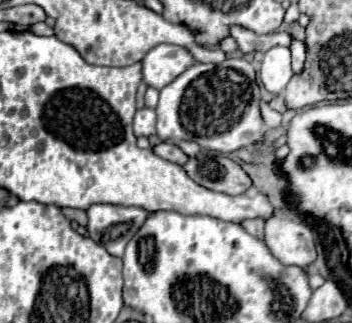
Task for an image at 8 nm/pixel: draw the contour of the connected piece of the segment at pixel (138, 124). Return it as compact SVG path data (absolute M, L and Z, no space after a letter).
M143 107L143 109L137 109L135 113L135 121L133 121L133 131L137 137L145 135L145 137L151 137L155 135L155 109L149 109L149 107Z

